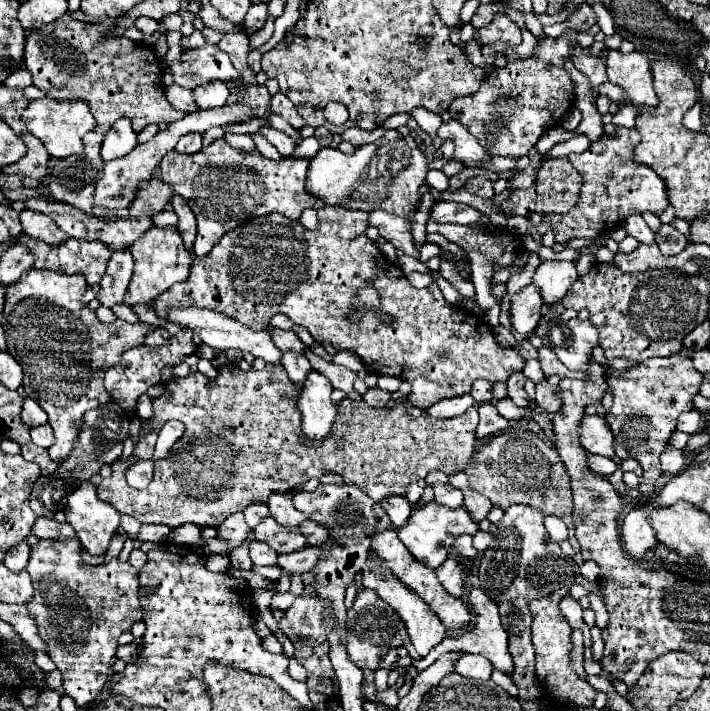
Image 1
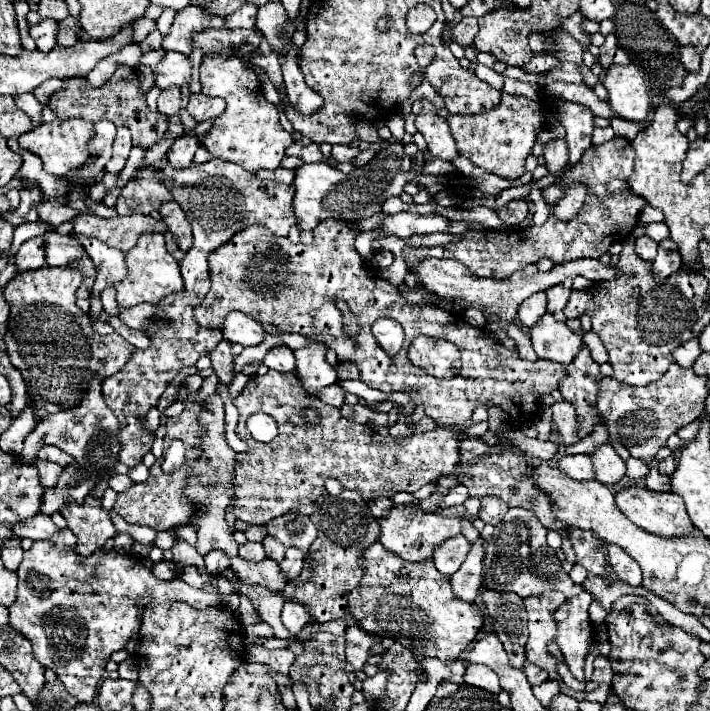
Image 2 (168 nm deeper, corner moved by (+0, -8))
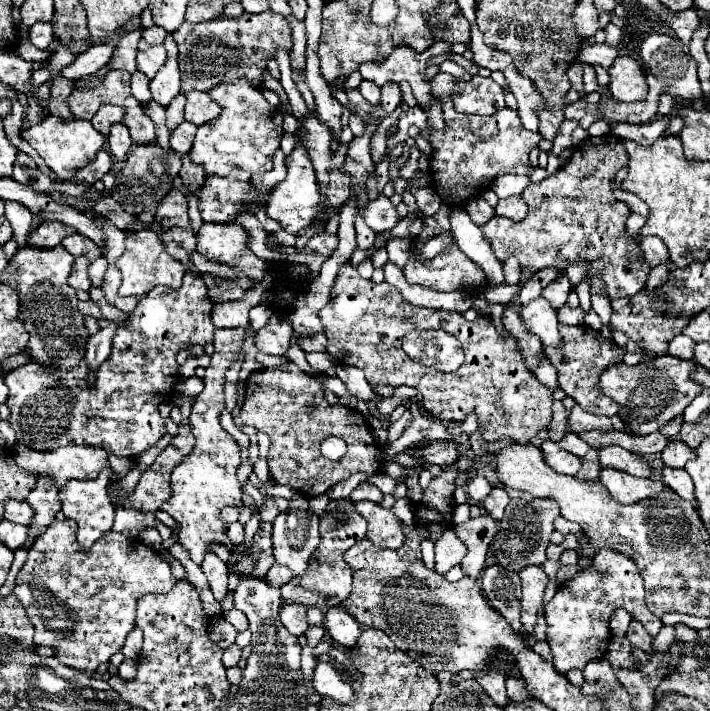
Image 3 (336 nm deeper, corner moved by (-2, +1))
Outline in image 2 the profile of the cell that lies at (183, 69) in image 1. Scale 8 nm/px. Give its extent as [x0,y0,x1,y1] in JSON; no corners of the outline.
[152,51,192,89]

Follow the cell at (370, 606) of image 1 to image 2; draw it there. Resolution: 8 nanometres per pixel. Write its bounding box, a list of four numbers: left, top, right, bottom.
[346,625,382,671]

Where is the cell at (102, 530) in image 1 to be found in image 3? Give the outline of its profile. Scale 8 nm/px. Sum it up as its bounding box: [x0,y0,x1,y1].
[58,470,114,548]

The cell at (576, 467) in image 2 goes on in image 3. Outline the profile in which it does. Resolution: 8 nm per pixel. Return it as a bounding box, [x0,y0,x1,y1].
[540,440,582,476]

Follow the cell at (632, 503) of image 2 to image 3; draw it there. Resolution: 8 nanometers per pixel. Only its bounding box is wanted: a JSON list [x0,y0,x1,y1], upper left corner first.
[600,468,668,504]

